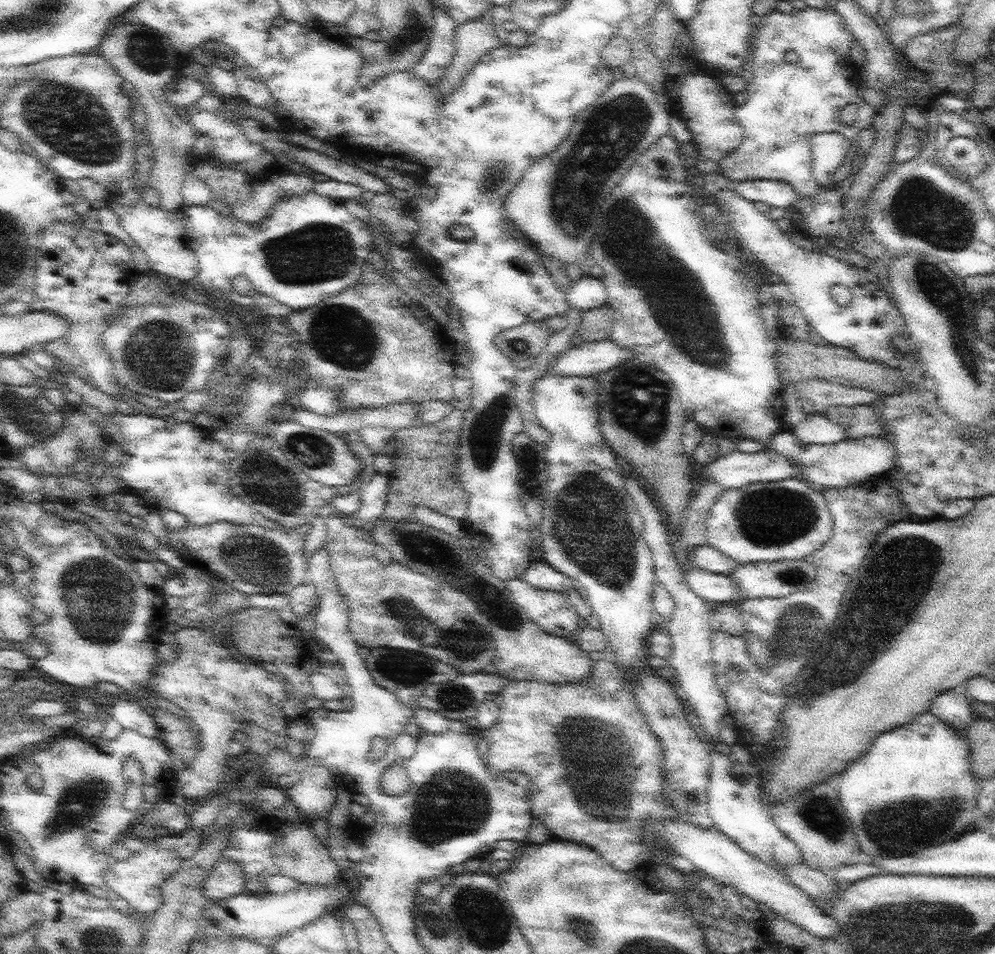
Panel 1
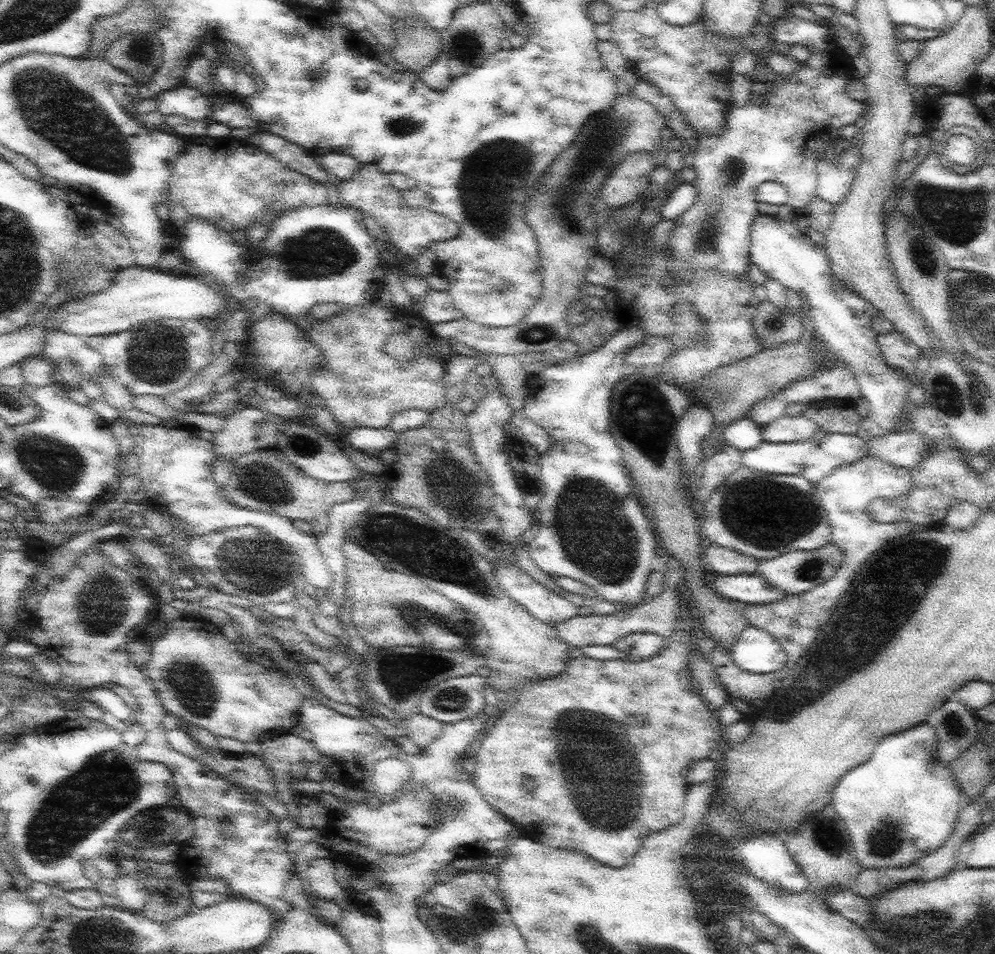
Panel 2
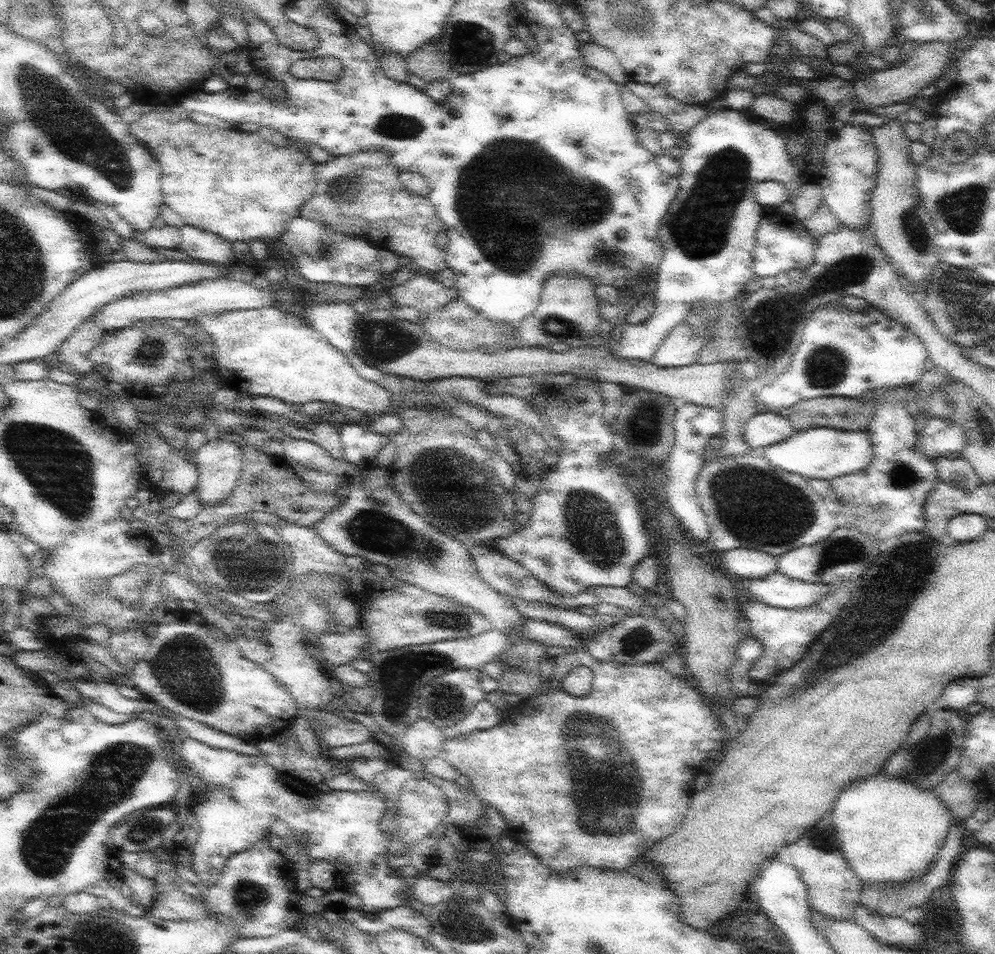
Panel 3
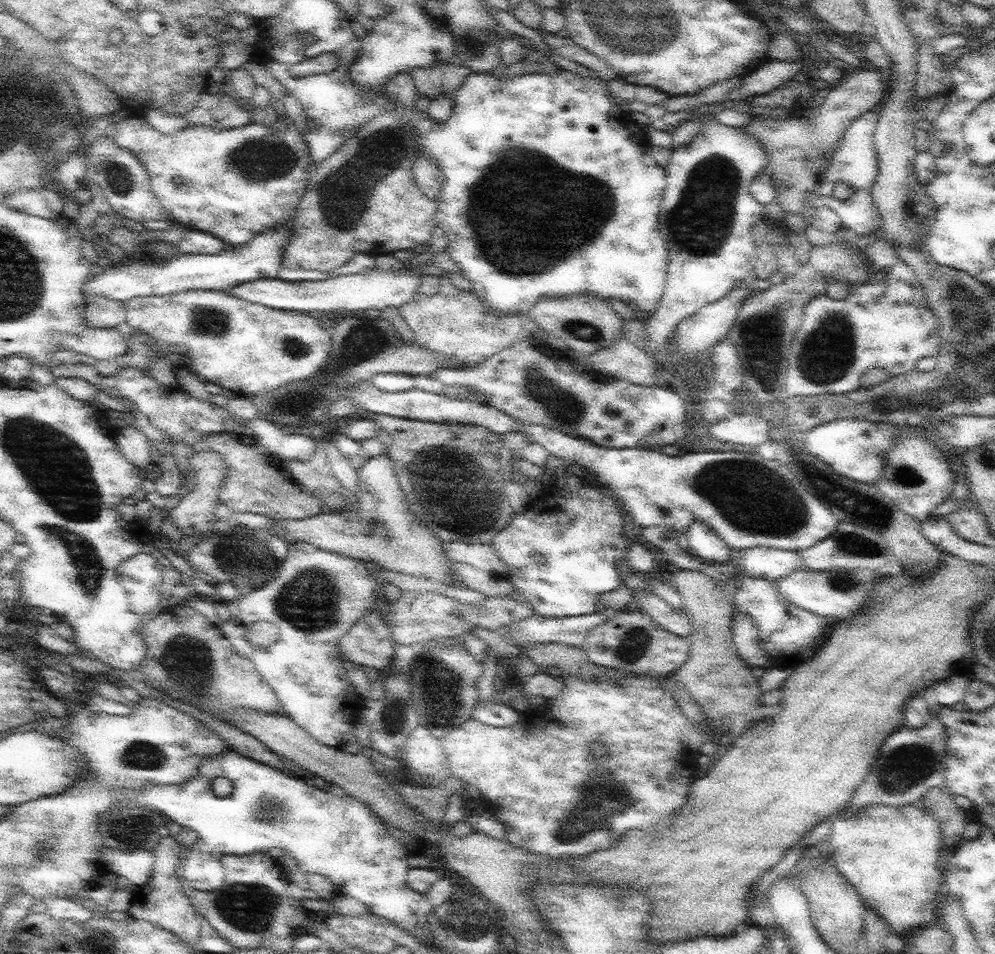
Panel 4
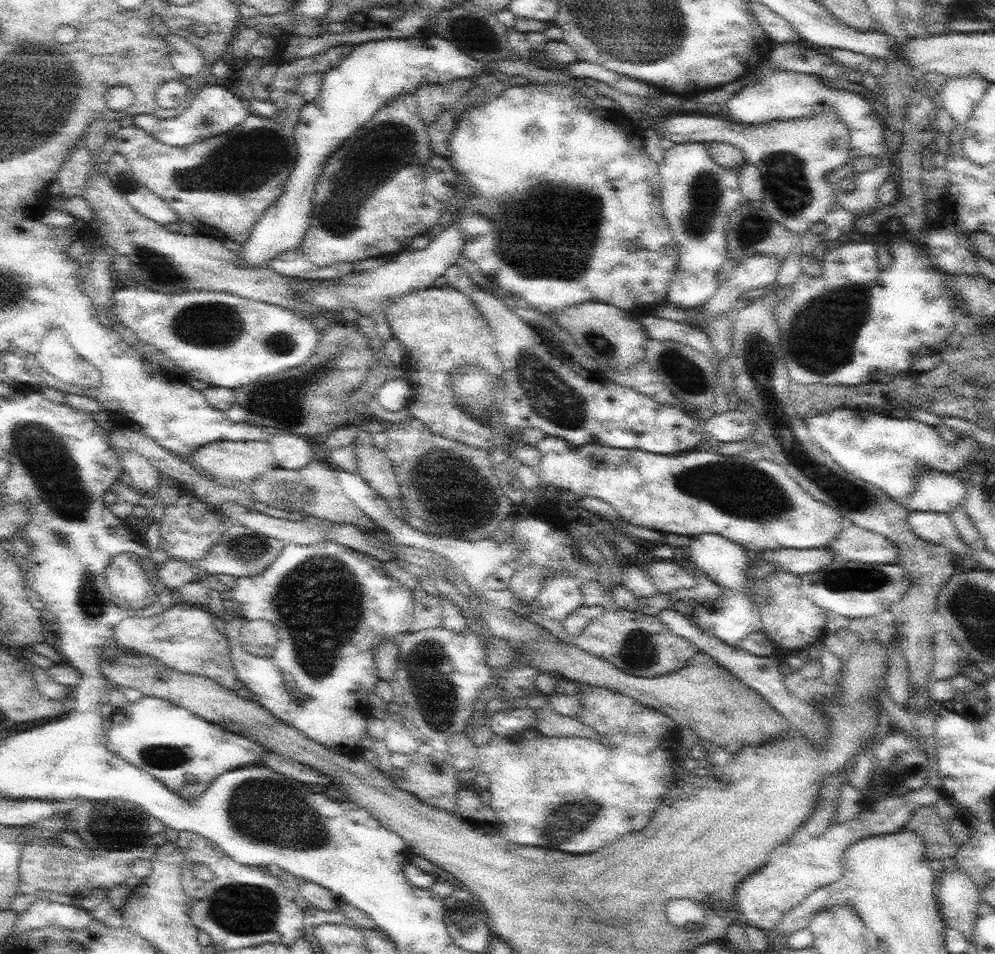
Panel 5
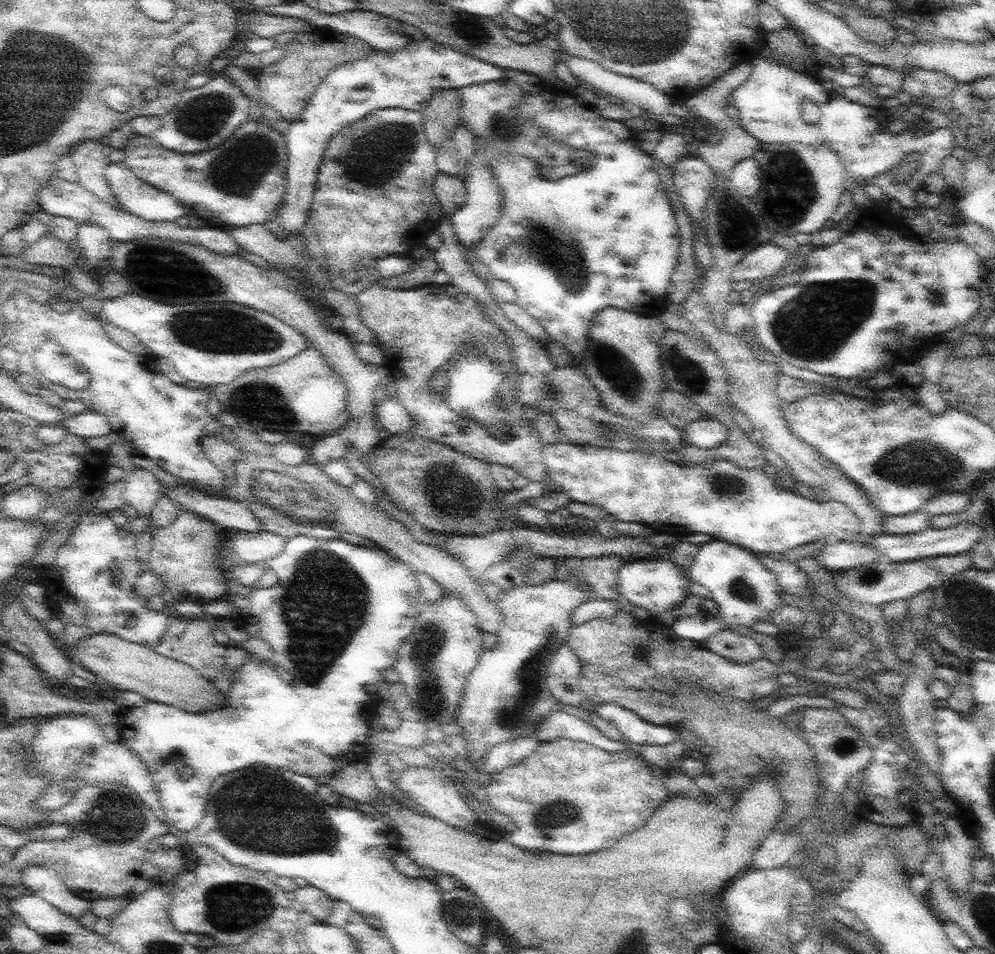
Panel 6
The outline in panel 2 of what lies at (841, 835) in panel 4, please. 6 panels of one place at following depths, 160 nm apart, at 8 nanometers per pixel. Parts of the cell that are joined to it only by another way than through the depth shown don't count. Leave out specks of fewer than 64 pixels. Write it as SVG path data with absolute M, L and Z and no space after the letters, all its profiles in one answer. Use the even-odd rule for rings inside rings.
M926 721L919 726L914 726L909 730L902 731L902 733L890 735L884 741L878 743L878 748L874 749L872 756L868 762L859 765L857 768L850 770L846 777L842 778L838 786L834 789L832 804L835 806L838 816L846 823L852 847L854 847L855 857L858 859L861 868L898 868L902 866L910 866L914 864L919 858L938 850L946 844L946 840L954 834L954 829L964 806L964 796L961 793L960 785L956 781L956 775L952 771L950 763L944 765L937 759L938 737L936 737L936 730Z

